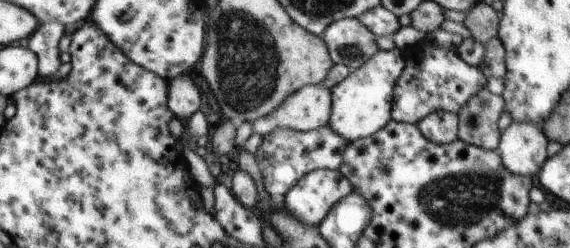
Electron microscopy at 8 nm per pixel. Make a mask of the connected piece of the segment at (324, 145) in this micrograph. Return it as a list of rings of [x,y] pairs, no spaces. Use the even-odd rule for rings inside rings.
[[[322,127],[309,131],[277,128],[270,134],[263,135],[262,145],[254,154],[257,162],[255,171],[261,188],[264,188],[276,206],[282,207],[284,195],[304,176],[313,170],[338,170],[344,149],[348,146],[339,134],[330,127]]]

